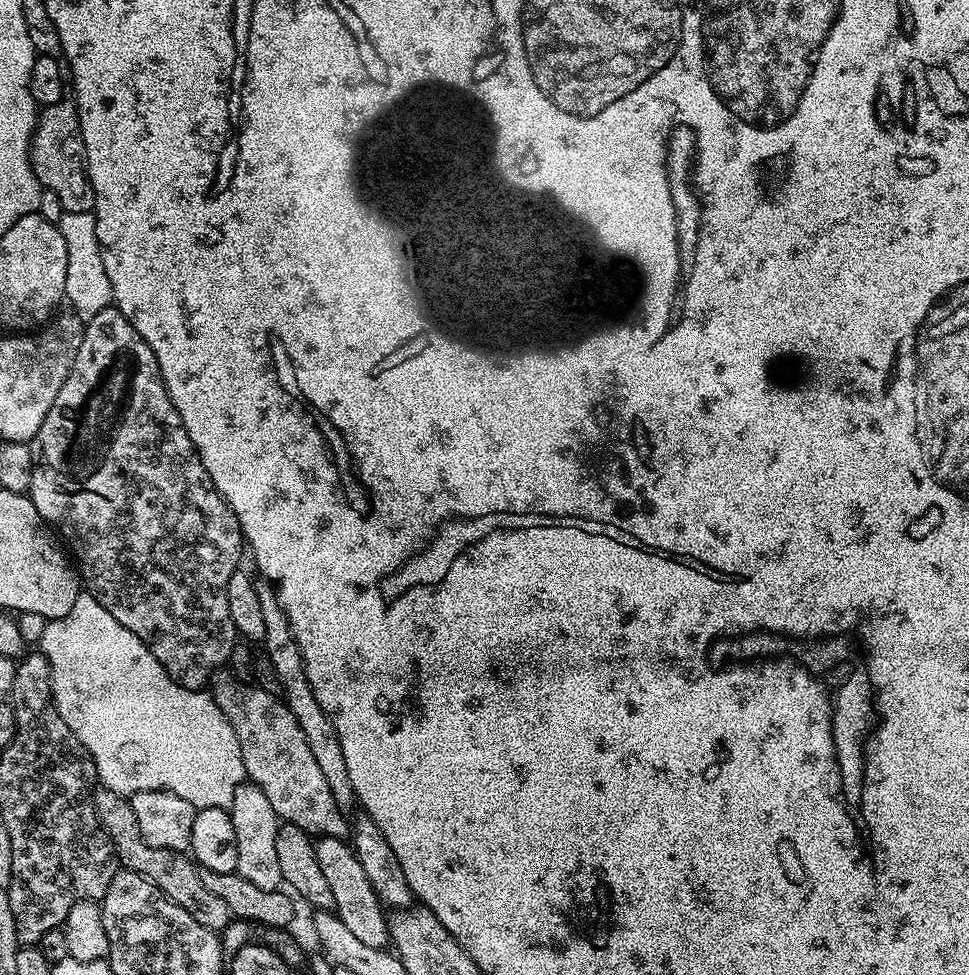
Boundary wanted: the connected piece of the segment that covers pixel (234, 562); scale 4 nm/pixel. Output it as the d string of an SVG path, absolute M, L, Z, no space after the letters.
M116 307L98 310L98 314L94 314L94 318L85 323L78 358L74 358L74 366L66 382L62 382L62 390L58 390L58 398L54 398L54 406L50 406L50 414L46 414L46 422L42 422L38 434L30 442L30 447L33 469L27 495L31 497L43 520L60 536L64 535L62 540L68 548L72 547L70 552L83 587L103 608L114 614L114 618L118 618L118 622L122 622L126 630L133 632L148 647L150 654L158 658L158 662L175 684L193 690L203 689L212 677L227 665L224 663L230 660L232 648L238 643L238 633L231 621L227 605L227 583L241 567L240 547L243 549L246 541L244 533L240 531L240 524L236 521L236 515L221 498L210 474L206 474L206 466L202 466L202 458L196 452L194 442L190 442L183 424L180 423L180 415L174 402L170 402L158 358L154 358L154 350L150 350L142 334L134 330L131 322Z

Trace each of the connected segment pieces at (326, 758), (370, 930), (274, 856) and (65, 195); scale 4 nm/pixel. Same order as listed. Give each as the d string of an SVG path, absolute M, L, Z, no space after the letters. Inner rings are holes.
M257 587L257 594L262 604L263 621L266 624L262 648L268 653L270 662L274 662L274 670L280 679L282 699L287 704L290 714L294 714L298 726L302 726L302 734L306 736L306 742L310 742L310 751L314 754L318 766L321 767L326 782L330 782L334 802L338 802L341 810L349 810L348 808L352 807L355 809L358 803L354 790L350 786L350 774L346 774L346 758L342 758L342 746L338 742L338 734L328 720L327 714L322 710L322 706L318 706L318 698L314 698L314 690L304 673L302 654L296 645L290 622L284 611L280 609L280 604L276 601L276 593L271 587Z
M321 836L315 841L318 866L322 866L322 874L326 882L330 882L330 890L334 894L334 911L346 927L354 933L365 946L387 949L390 944L388 934L388 916L380 896L374 894L374 886L370 886L370 878L366 878L366 870L362 870L362 862L358 862L351 843L338 836Z
M245 782L239 784L234 792L230 805L232 821L234 822L234 838L238 838L238 866L239 876L246 878L246 882L254 882L262 890L277 890L282 884L282 869L278 867L278 830L281 819L276 815L274 806L266 799L266 794L256 784Z
M65 98L54 102L54 106L39 109L36 128L32 132L30 155L32 169L40 179L41 189L58 194L65 212L82 214L95 209L96 199L88 177L88 161L84 158L84 143L75 99Z

